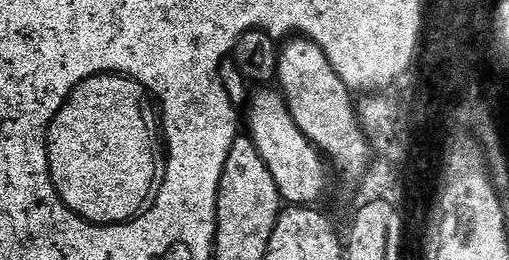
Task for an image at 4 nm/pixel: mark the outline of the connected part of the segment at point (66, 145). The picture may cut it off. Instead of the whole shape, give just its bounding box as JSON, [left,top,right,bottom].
[46,72,163,226]

